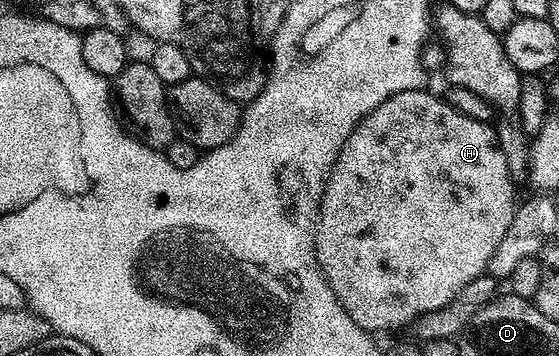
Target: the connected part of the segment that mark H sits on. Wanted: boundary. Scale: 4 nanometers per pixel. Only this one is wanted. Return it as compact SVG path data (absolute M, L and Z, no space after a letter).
M424 88L406 90L402 94L394 94L386 98L378 106L362 118L354 126L350 138L342 146L334 166L330 170L328 180L324 183L324 197L320 199L320 210L316 221L316 261L328 279L328 285L342 302L346 314L358 322L364 331L379 334L383 328L392 328L395 324L404 324L430 310L436 310L449 304L455 296L463 292L464 287L485 275L488 259L492 257L494 246L502 240L502 234L510 226L510 218L514 218L518 207L516 188L512 185L514 174L508 168L508 159L500 143L496 141L496 130L491 123L474 118L466 118L466 114L458 114L458 110L450 107L447 99L435 96Z

